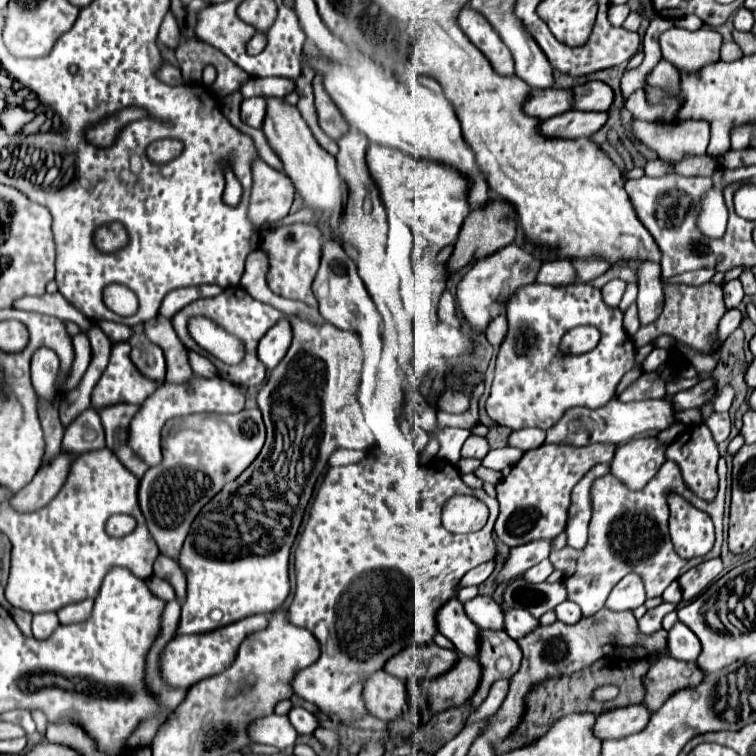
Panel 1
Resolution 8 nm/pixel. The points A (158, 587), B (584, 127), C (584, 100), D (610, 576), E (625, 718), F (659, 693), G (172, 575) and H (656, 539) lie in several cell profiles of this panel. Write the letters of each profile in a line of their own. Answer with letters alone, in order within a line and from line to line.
A
B
C
D H
E
F
G

